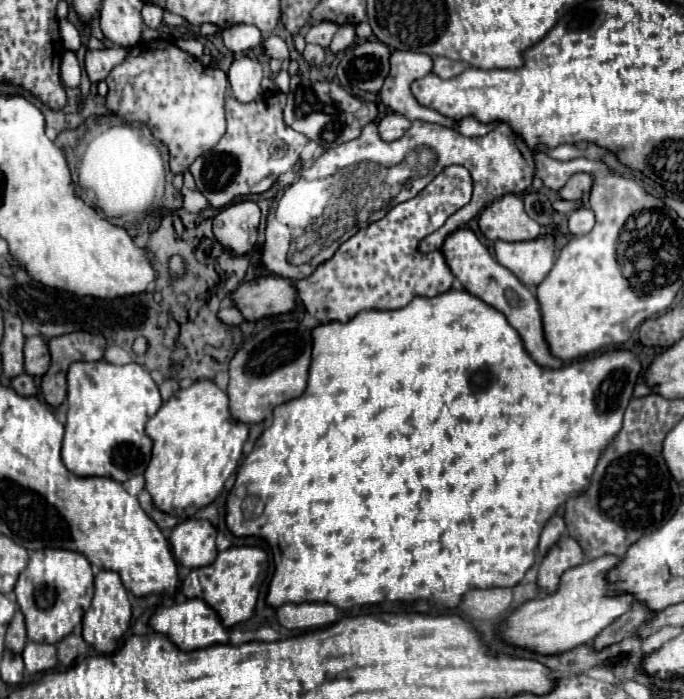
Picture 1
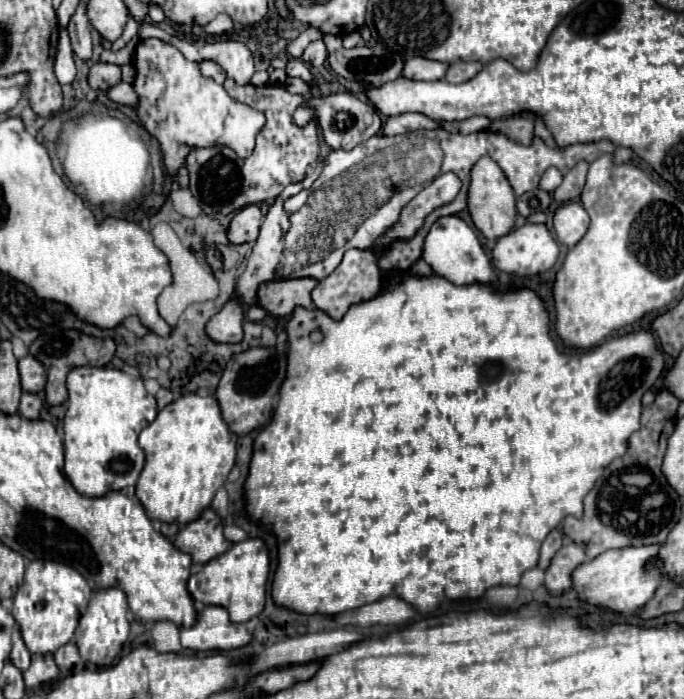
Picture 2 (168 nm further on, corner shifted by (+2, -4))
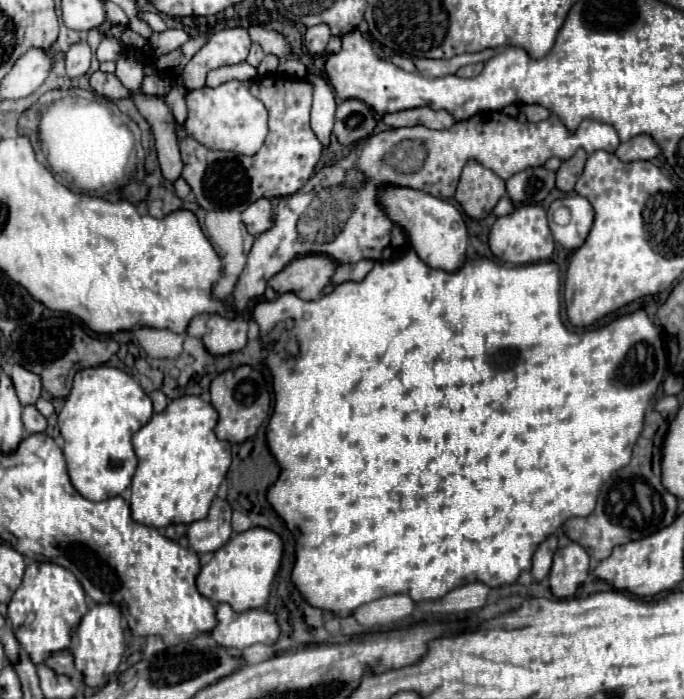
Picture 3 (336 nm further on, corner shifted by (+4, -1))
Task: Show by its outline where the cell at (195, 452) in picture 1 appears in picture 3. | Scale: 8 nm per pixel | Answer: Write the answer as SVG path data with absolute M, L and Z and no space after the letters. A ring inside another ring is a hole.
M186 395L180 399L174 399L168 403L168 407L154 415L134 437L134 453L138 457L138 467L132 479L132 497L130 497L130 509L132 509L132 519L140 525L150 525L150 527L166 527L174 523L192 523L198 519L204 519L208 515L210 503L216 497L216 491L230 467L230 443L220 441L214 435L214 425L218 421L216 409L202 401L200 397Z

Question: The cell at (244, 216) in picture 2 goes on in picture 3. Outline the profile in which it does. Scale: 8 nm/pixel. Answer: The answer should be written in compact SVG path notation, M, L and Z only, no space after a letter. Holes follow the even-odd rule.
M258 199L254 201L244 213L242 213L242 221L248 229L250 235L258 237L264 231L268 231L272 227L272 213L274 213L274 205L270 203L270 199Z

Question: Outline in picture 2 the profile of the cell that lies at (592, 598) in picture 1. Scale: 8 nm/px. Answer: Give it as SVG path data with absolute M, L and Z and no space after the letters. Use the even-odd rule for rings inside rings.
M628 546L620 550L606 550L594 560L580 564L572 572L572 590L582 602L612 610L614 614L620 616L634 614L652 598L658 582L662 580L658 564L648 570L642 570L642 564L656 554L658 554L658 546L640 546L640 548Z

